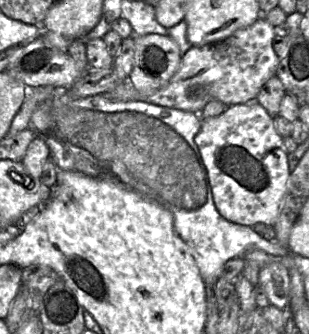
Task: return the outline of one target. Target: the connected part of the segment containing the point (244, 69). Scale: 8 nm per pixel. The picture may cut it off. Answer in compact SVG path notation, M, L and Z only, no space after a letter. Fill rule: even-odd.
M263 16L252 25L239 29L226 39L204 46L191 46L181 57L179 67L169 81L152 94L141 94L129 80L103 93L113 101L145 101L151 104L201 113L211 101L232 106L256 101L262 86L276 75L280 59L273 49L277 30Z

